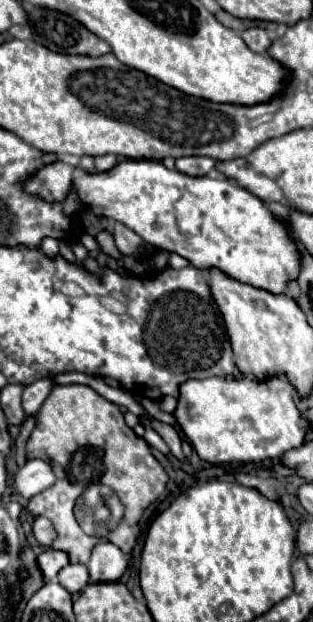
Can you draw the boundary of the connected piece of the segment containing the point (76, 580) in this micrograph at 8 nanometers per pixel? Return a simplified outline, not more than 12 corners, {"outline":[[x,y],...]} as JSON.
{"outline":[[67,564],[59,584],[77,594],[89,584],[85,564]]}

